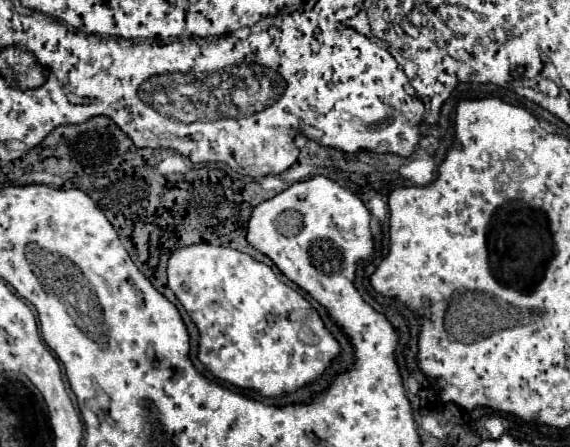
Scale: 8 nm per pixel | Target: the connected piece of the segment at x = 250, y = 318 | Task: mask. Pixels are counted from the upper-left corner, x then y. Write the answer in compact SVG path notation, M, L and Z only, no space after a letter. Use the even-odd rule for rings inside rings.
M187 245L171 253L167 265L169 287L199 329L199 361L217 377L241 389L255 389L265 397L277 397L315 381L339 355L339 343L323 327L311 303L295 289L279 281L275 271L241 251L215 245ZM309 327L317 343L303 343L299 329Z

